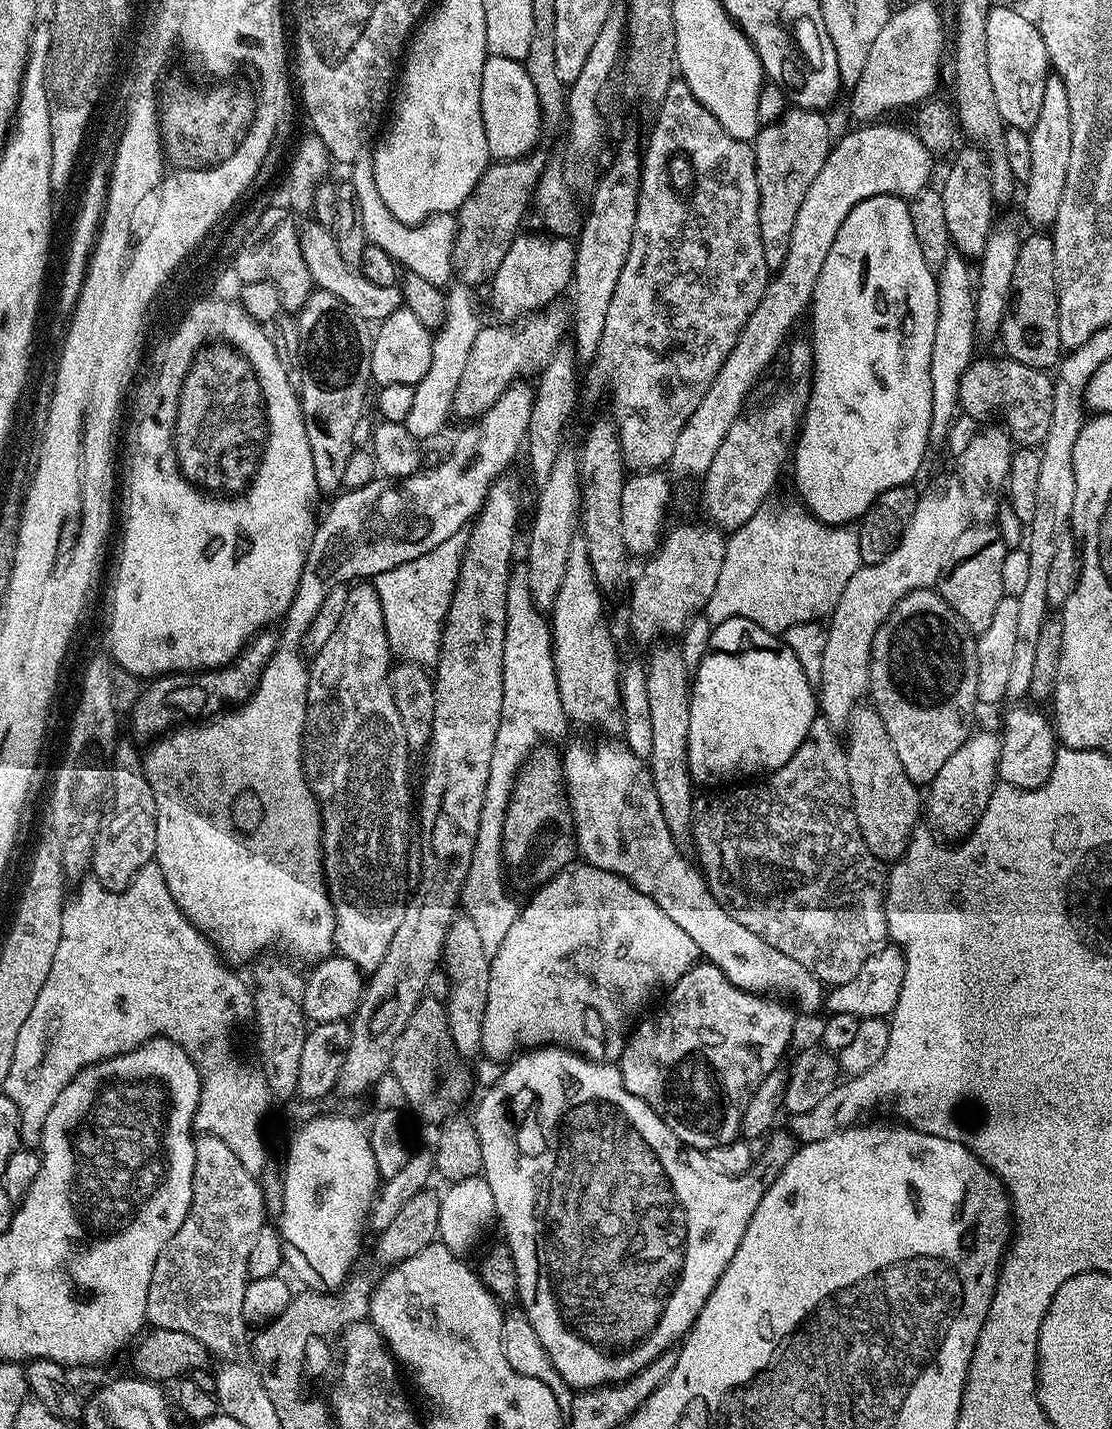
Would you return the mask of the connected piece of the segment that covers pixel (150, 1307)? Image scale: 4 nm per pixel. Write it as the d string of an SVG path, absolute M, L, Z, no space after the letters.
M211 1134L195 1137L194 1178L190 1210L178 1226L178 1234L162 1246L150 1274L146 1314L152 1328L178 1330L202 1342L209 1353L220 1352L232 1336L246 1331L242 1294L250 1283L246 1258L258 1230L266 1227L261 1185L234 1158L226 1142Z

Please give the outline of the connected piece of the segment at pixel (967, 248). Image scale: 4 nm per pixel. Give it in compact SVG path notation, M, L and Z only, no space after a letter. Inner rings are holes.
M961 147L951 157L952 165L949 166L948 173L944 176L944 186L942 185L939 191L946 210L946 225L951 247L965 258L979 258L986 250L986 238L992 231L994 201L990 190L988 159L979 148L967 147Z

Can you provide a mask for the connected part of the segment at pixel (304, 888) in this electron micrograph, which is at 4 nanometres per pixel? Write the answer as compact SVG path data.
M517 382L512 384L486 410L475 422L469 423L465 432L460 432L456 436L456 441L452 444L452 453L441 462L437 468L425 467L423 470L414 473L412 476L401 476L399 478L379 478L380 480L368 480L365 484L360 484L357 488L349 487L341 491L335 497L336 500L328 508L328 513L319 517L316 533L308 547L306 562L302 566L302 578L298 590L288 607L288 615L283 617L284 636L282 632L283 643L277 647L276 652L270 658L270 662L264 667L264 672L260 676L258 686L254 690L252 697L244 704L239 705L235 710L225 711L223 714L217 714L203 722L188 722L183 726L177 726L167 734L153 739L147 745L148 753L143 753L144 773L154 790L154 806L156 807L156 855L154 862L162 870L162 878L166 878L166 890L170 890L170 898L179 906L182 914L191 924L199 930L203 936L207 936L211 941L213 948L229 965L240 966L243 960L252 962L261 954L267 953L276 943L282 947L289 948L300 960L312 960L319 962L334 952L334 941L336 938L336 915L332 909L332 900L328 897L328 885L324 883L324 855L320 853L320 808L316 804L316 798L312 795L307 778L304 777L304 762L302 759L302 745L304 742L304 723L306 722L306 710L308 709L308 669L306 656L299 647L295 648L292 644L299 645L302 637L308 632L310 622L314 622L314 614L318 614L318 606L322 606L322 601L326 599L326 594L337 586L347 585L349 582L360 582L365 578L375 578L384 571L394 570L395 567L402 566L406 562L414 562L416 558L427 554L441 542L444 542L450 535L458 530L468 528L476 516L480 513L480 508L484 504L486 494L490 486L509 471L512 459L516 455L521 455L528 438L528 427L530 426L530 410L532 409L532 397L534 388L531 383Z

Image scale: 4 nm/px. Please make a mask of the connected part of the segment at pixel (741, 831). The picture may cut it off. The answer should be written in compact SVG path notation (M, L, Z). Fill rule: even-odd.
M817 715L812 721L810 730L798 746L794 758L786 762L778 771L771 773L767 778L748 782L745 788L736 788L733 792L728 790L716 790L713 796L697 795L692 802L692 835L691 843L696 843L696 856L700 859L698 868L705 880L708 881L708 889L714 894L714 898L729 914L746 930L754 930L762 942L770 942L774 950L782 950L782 954L794 958L794 962L802 962L810 974L814 974L825 985L835 986L850 982L858 970L862 970L862 962L866 958L875 956L881 948L885 947L888 940L888 927L886 926L886 914L884 913L884 893L886 891L886 872L881 861L866 846L862 834L858 830L856 815L852 809L852 795L850 794L850 778L846 770L846 748L838 737L837 729L830 726L830 722L824 715Z

